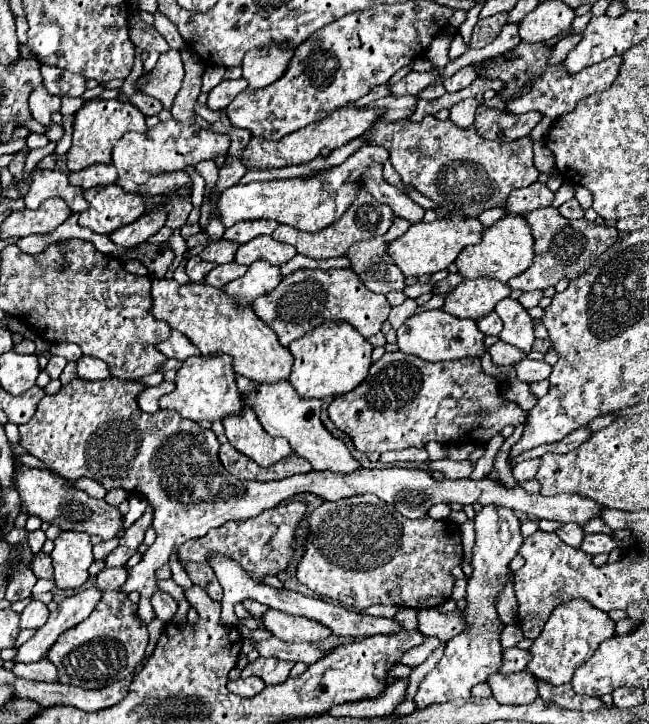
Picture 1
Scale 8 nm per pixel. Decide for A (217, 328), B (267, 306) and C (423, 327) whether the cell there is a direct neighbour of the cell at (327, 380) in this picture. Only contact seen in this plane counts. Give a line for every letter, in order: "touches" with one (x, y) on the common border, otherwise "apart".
A: touches (292, 362)
B: touches (330, 321)
C: apart

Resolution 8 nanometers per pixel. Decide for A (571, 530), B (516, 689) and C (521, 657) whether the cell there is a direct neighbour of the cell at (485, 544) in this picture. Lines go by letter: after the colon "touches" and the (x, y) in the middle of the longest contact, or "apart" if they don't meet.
A: apart
B: touches (490, 675)
C: touches (501, 659)

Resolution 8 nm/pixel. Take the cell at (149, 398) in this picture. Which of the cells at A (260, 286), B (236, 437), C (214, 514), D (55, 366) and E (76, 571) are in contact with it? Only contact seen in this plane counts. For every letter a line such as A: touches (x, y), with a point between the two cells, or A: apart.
A: apart
B: apart
C: touches (140, 407)
D: apart
E: apart

